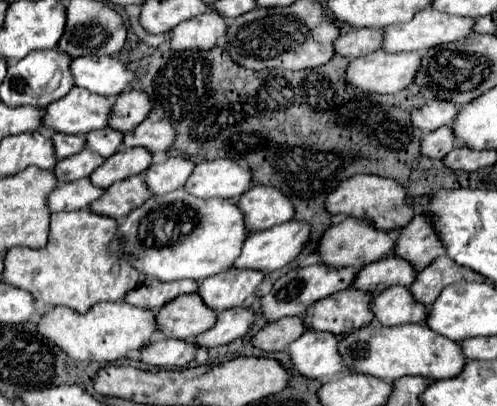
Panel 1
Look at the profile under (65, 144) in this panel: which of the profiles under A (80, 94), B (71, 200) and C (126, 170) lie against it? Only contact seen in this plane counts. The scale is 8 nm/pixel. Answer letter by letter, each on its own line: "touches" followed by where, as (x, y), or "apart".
A: touches (69, 134)
B: apart
C: apart

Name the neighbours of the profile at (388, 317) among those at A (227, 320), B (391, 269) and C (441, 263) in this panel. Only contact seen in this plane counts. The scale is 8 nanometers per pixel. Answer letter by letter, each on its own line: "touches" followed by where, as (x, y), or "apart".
A: apart
B: touches (389, 287)
C: touches (415, 299)

